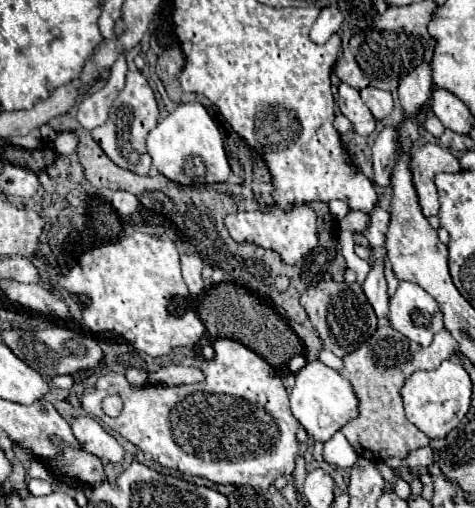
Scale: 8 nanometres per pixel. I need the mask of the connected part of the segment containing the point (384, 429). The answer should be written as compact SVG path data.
M390 325L378 327L376 333L354 353L344 357L344 369L340 371L342 377L346 377L358 397L358 417L354 421L348 421L342 427L342 433L350 441L350 445L356 449L360 457L366 457L374 463L384 461L388 457L408 457L408 453L426 447L430 439L406 419L402 395L400 389L406 383L406 379L418 371L418 369L436 369L444 359L454 355L458 351L458 343L454 337L442 329L434 335L434 341L430 347L422 347L392 329Z

